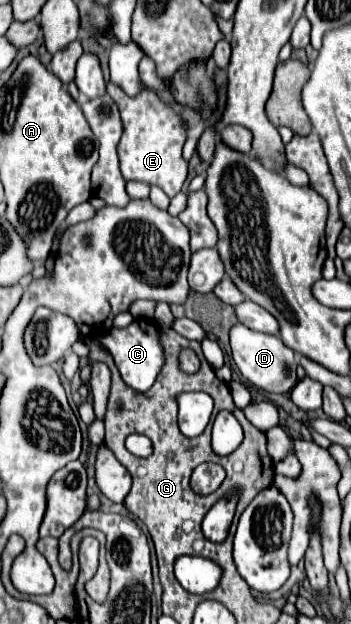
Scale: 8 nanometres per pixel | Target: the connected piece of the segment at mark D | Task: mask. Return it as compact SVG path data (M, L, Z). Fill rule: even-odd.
M236 323L230 329L230 347L232 347L232 359L238 365L240 373L250 381L252 385L270 391L270 393L286 393L296 383L296 357L294 351L284 345L284 341L276 335L258 333L242 323Z

